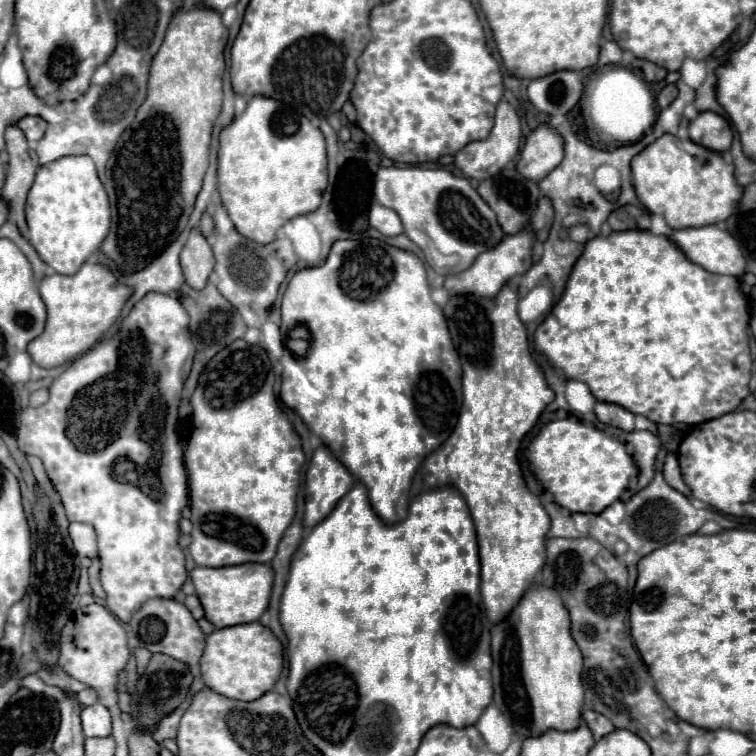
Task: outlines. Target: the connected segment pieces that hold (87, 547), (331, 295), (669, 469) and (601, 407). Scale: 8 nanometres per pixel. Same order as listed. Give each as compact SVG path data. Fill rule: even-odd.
M72 523L68 527L70 531L70 537L72 537L72 543L76 547L76 553L80 557L90 557L94 559L98 553L96 553L96 533L90 525L86 523Z
M364 237L364 239L338 239L338 241L334 241L326 261L320 267L304 267L304 269L296 271L284 291L280 329L286 337L286 343L288 343L288 339L296 337L294 331L300 327L304 327L304 331L306 331L304 337L308 339L308 349L302 357L296 355L290 347L284 349L284 357L282 357L284 371L282 371L282 389L280 389L282 401L302 417L302 421L308 425L308 429L314 431L324 441L324 445L330 447L330 451L336 455L336 459L342 461L348 467L348 471L368 487L370 503L372 503L374 511L386 523L404 521L408 515L408 495L410 495L412 477L414 477L418 465L424 461L424 457L430 451L434 451L436 447L440 447L450 437L450 433L456 425L456 419L458 419L460 405L462 405L460 357L456 355L452 337L448 335L448 325L446 325L444 313L430 297L430 287L426 281L424 263L418 259L416 253L392 247L380 239Z
M668 453L666 463L664 463L664 479L666 479L666 483L668 483L670 487L676 487L676 491L680 491L682 495L692 497L688 485L686 485L684 479L682 479L682 471L680 471L678 459L676 459L676 455L672 455L672 453Z
M598 401L594 407L594 413L606 425L612 425L612 427L618 427L624 431L634 431L634 415L620 405Z

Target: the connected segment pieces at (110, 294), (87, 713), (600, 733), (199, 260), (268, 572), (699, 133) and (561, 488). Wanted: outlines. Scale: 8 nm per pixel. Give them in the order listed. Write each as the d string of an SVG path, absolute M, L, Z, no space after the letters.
M84 263L74 275L52 275L40 283L40 297L48 309L46 329L28 343L28 353L40 367L68 365L90 351L102 335L118 321L122 307L132 297L132 287L120 283L108 265Z
M94 703L82 709L82 731L84 737L106 737L112 731L110 711L102 703Z
M586 709L586 711L582 713L582 719L584 719L584 721L588 723L588 727L592 729L592 735L594 735L596 741L614 731L612 723L608 723L608 719L604 719L604 715L596 715L596 711L588 711L588 709Z
M192 229L180 253L180 265L182 265L184 279L192 289L200 291L206 287L208 277L214 269L214 257L208 247L208 241L196 229Z
M242 563L230 567L196 567L190 571L190 577L196 587L196 595L206 611L206 619L214 623L216 629L252 623L262 617L268 607L272 583L274 583L274 569L264 563Z
M714 111L698 113L696 119L690 121L690 139L698 145L704 145L712 151L726 151L732 143L732 129L724 117Z
M574 415L544 425L528 445L528 461L542 487L552 491L554 501L570 513L602 513L622 497L630 479L638 477L638 465L620 439L582 423Z

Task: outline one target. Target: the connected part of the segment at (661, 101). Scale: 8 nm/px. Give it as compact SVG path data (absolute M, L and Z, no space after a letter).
M666 85L666 87L660 91L660 95L658 95L658 105L660 105L660 107L668 107L676 97L678 97L676 85Z

